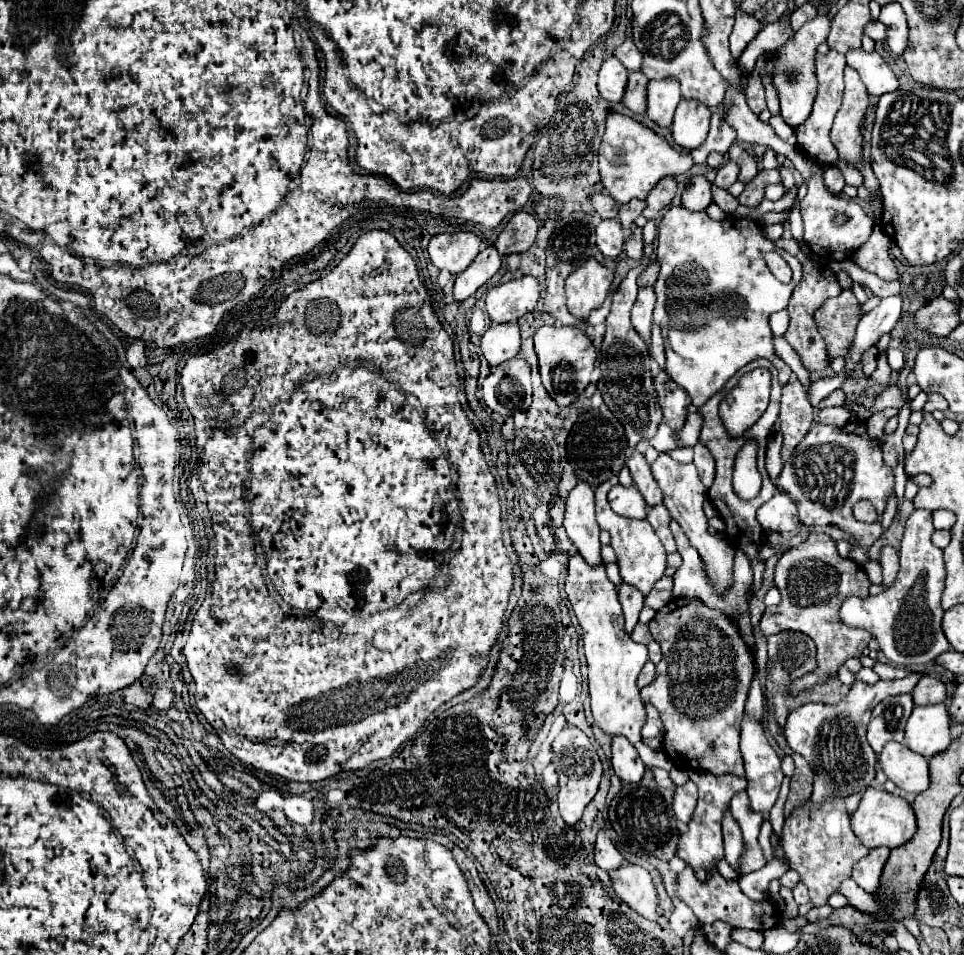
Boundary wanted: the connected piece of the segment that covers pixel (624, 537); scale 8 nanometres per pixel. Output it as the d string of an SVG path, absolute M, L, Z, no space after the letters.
M613 475L611 479L607 479L605 483L601 483L595 489L595 501L597 501L597 523L601 529L607 529L611 533L611 547L617 553L617 565L621 569L621 577L625 583L637 587L643 595L647 595L653 585L663 577L663 571L667 567L667 553L663 549L663 543L659 541L659 537L655 535L653 527L647 521L635 521L635 519L625 519L621 515L617 515L607 501L607 493L611 491L611 487L615 487L619 481Z

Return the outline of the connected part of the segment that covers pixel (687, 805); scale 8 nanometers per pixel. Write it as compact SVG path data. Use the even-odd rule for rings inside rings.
M687 781L685 785L679 785L673 797L673 811L679 821L687 823L691 819L691 813L697 805L697 785L693 781Z

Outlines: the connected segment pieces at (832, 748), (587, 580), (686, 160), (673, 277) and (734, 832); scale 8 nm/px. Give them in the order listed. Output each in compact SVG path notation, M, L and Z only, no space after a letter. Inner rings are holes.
M915 673L905 679L877 681L873 685L861 679L855 679L855 683L851 685L851 691L847 693L847 697L843 697L843 701L835 705L807 703L789 713L787 725L785 725L785 737L789 747L795 753L803 755L815 771L813 795L811 795L815 803L823 803L833 797L847 797L857 791L861 793L871 785L875 777L875 753L871 751L865 737L871 711L879 701L883 701L883 697L911 693L919 677L921 673Z
M579 553L569 557L569 573L565 591L571 607L581 625L581 637L585 645L585 657L589 667L589 695L595 725L609 735L625 735L641 755L645 765L655 765L669 771L675 763L667 755L655 753L641 741L641 727L645 723L645 709L637 689L637 677L647 663L647 647L635 643L625 631L625 619L621 603L617 599L617 587L607 579L605 565L589 565Z
M609 113L607 129L599 147L599 173L601 183L617 203L629 203L631 199L645 199L649 191L665 175L687 173L693 167L689 153L675 151L663 137L637 123L635 119L619 113Z
M669 207L663 221L659 223L657 237L657 259L661 263L661 273L655 283L657 303L653 311L653 323L667 329L667 373L681 385L695 407L703 405L707 397L721 391L727 379L739 371L743 365L751 363L755 357L767 357L779 371L779 381L785 385L791 377L791 369L773 351L773 333L769 327L769 315L787 307L791 293L801 279L801 263L787 251L779 249L773 241L763 235L761 225L745 217L725 217L723 221L713 221L709 215L691 213L683 207ZM775 251L793 269L791 281L785 285L769 271L763 255Z
M731 809L725 811L723 815L725 819L725 827L723 827L723 841L725 841L725 857L727 857L727 863L731 867L737 869L737 861L743 853L743 839L741 839L741 827L739 823L735 821L735 817L731 815Z

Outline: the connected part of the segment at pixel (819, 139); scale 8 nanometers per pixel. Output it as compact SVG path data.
M829 51L827 55L817 55L817 81L819 81L819 91L817 91L817 99L815 99L813 111L811 111L811 115L807 117L807 123L803 123L803 125L797 127L797 146L801 147L813 161L817 159L817 161L823 163L823 165L837 165L837 167L843 171L847 185L861 187L861 185L863 185L863 177L859 175L859 171L857 171L855 167L849 167L849 165L839 163L837 149L833 147L833 143L831 143L831 139L829 139L829 131L831 131L835 113L837 113L843 99L844 69L845 55L843 55L843 53Z

